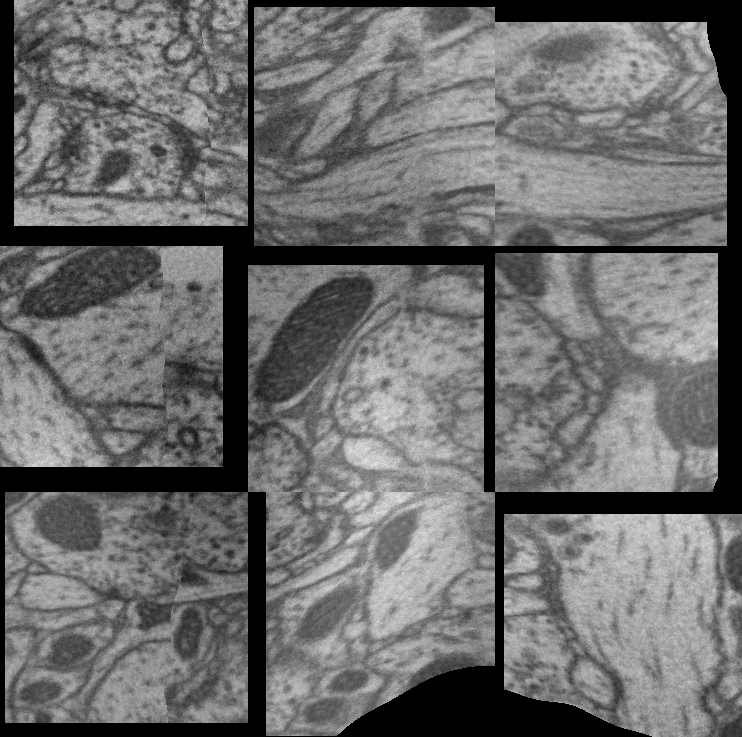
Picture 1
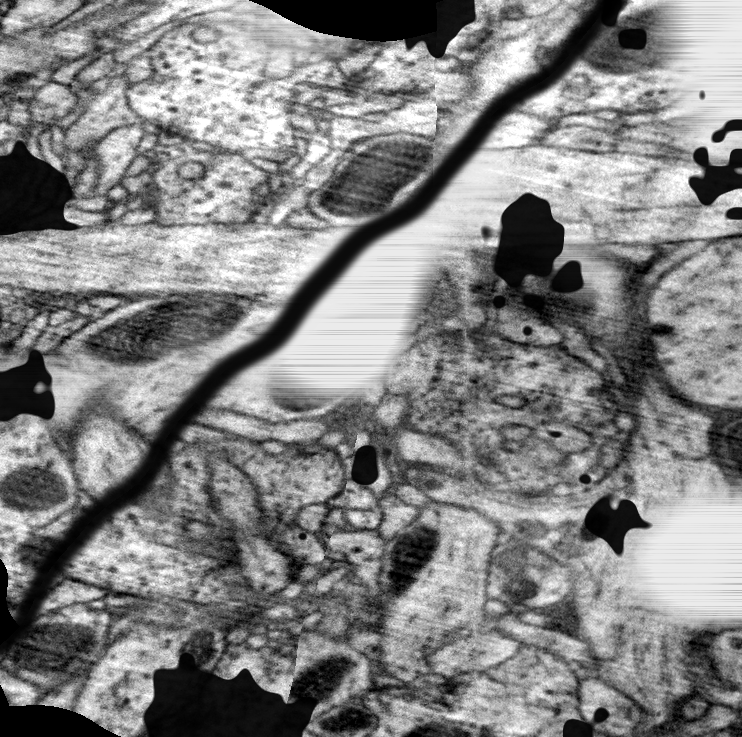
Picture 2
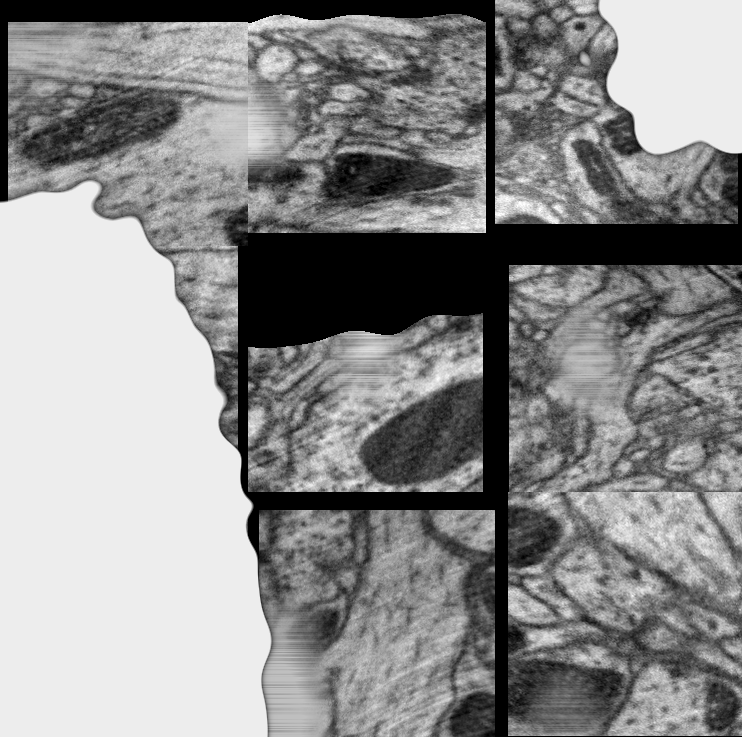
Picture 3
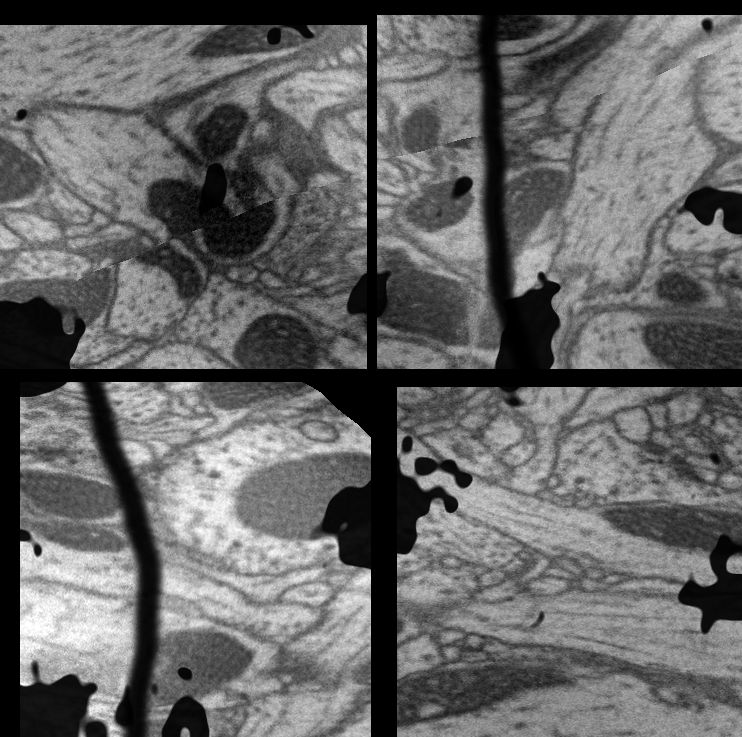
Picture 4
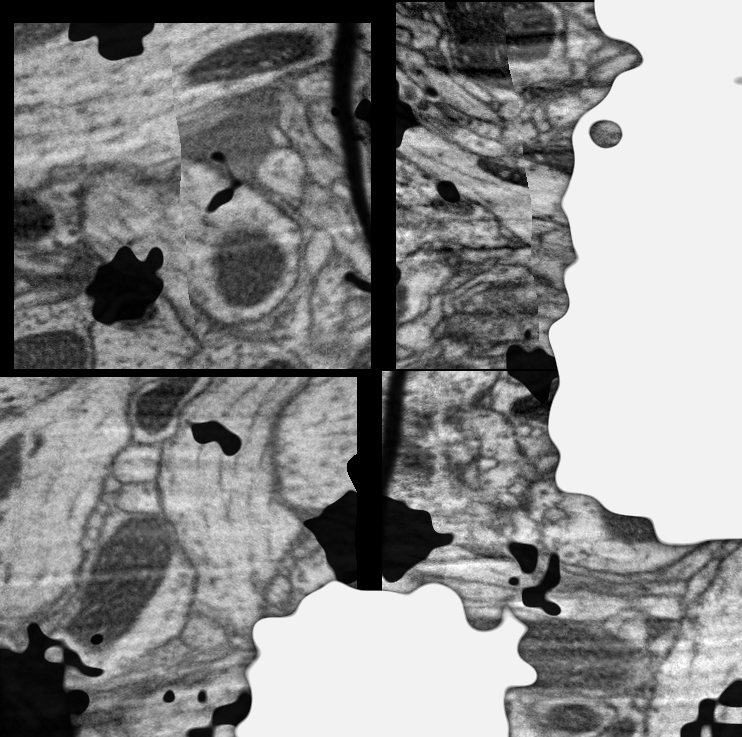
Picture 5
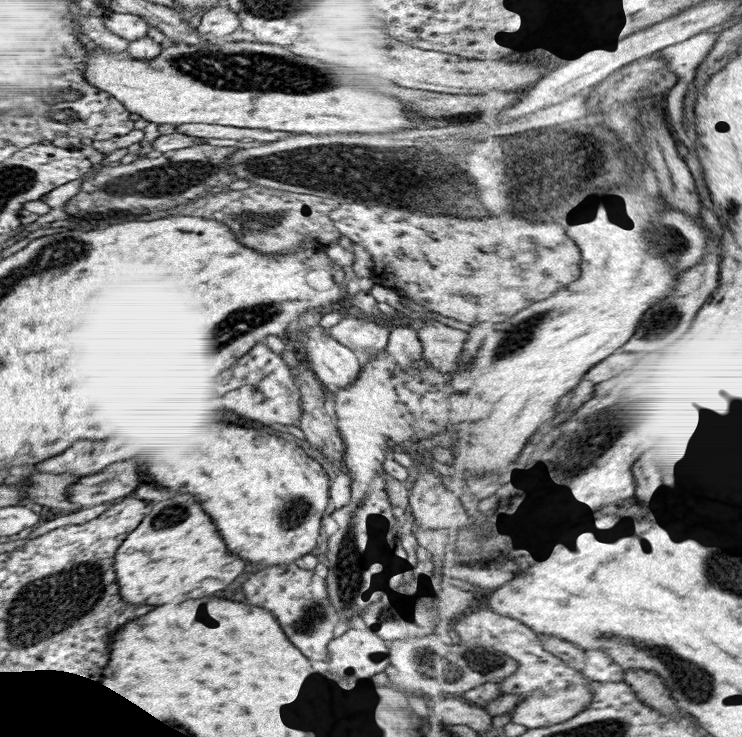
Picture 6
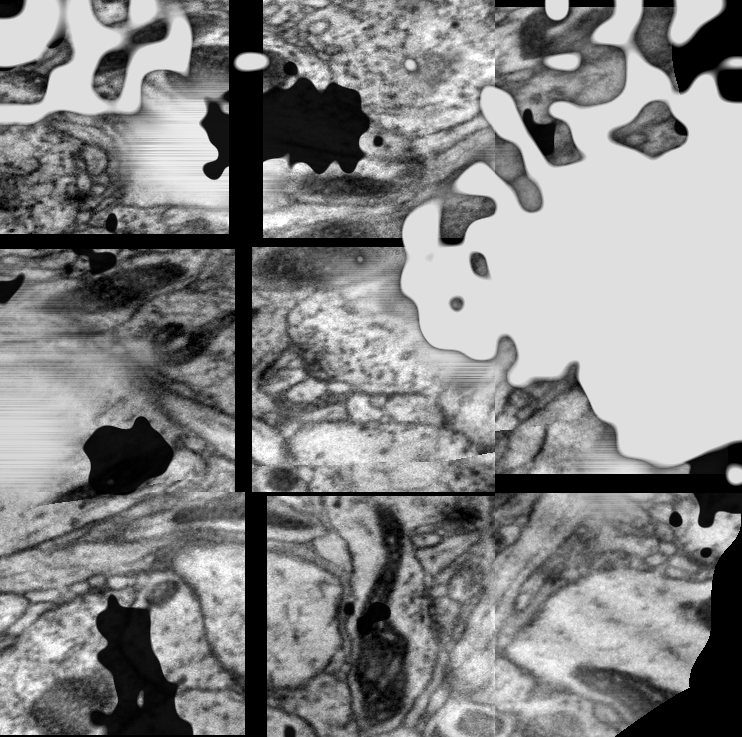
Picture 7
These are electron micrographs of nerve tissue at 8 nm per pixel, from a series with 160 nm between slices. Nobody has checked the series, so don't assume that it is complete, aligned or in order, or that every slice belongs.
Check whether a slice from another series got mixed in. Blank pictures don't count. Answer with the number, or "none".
none

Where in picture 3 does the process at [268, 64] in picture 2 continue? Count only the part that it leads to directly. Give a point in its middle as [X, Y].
[275, 61]

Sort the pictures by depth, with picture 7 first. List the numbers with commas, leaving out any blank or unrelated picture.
7, 6, 5, 4, 3, 2, 1

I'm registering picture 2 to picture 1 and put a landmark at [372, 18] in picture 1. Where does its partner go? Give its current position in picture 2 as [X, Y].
[461, 59]

